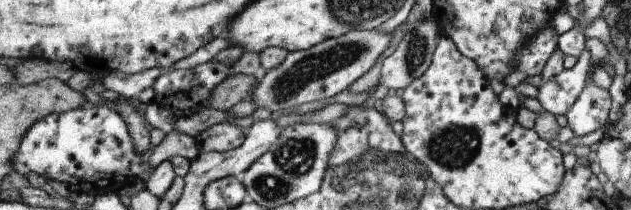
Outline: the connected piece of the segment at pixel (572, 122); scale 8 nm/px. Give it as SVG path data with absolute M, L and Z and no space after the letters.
M588 83L568 111L564 123L571 127L576 136L598 131L608 121L610 102L607 89Z

